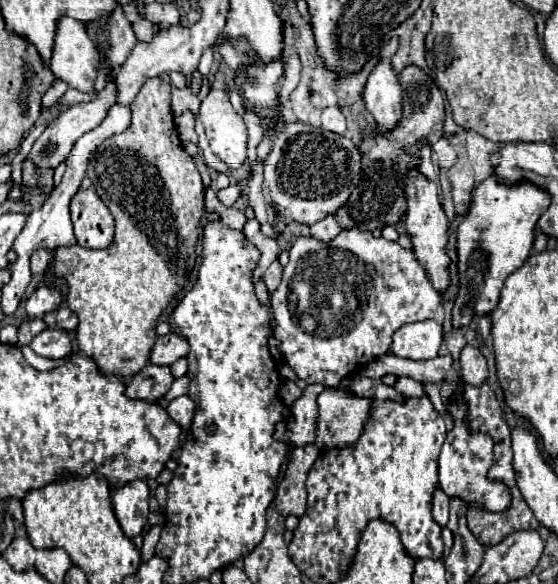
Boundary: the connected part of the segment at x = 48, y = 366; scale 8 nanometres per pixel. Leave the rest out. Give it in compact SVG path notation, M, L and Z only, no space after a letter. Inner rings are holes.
M21 346L21 350L23 350L23 354L25 354L25 360L27 360L33 368L37 368L37 370L53 370L53 368L57 368L59 364L65 362L65 360L49 360L49 358L41 358L41 356L37 356L29 346Z

